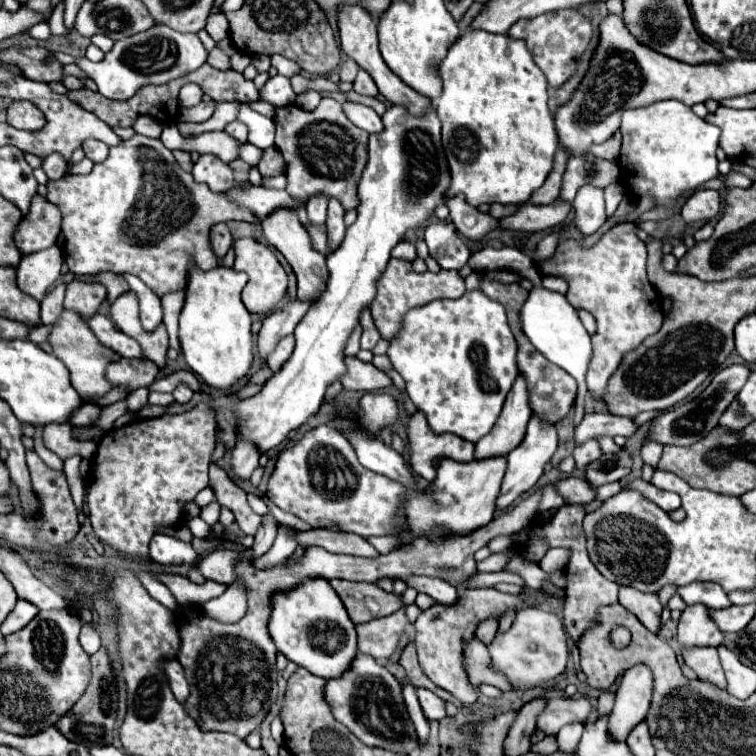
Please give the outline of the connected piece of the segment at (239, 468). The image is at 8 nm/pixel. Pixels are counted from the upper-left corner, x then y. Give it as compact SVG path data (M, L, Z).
M237 437L231 459L235 479L249 479L257 463L259 463L259 451L255 449L255 445L251 445L251 441L247 441L245 437Z

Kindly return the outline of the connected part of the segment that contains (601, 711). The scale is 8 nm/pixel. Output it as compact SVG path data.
M602 691L597 704L598 717L609 714L614 706L615 693Z

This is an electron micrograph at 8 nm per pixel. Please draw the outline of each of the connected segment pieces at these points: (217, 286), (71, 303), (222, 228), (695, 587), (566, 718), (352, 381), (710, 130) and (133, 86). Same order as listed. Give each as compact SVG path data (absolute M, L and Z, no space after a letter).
M191 261L185 305L179 317L179 341L187 365L203 383L225 391L247 373L253 361L251 313L241 301L245 283L247 273L243 271L235 271L233 267L227 269L223 265L203 271Z
M73 279L65 291L65 309L77 311L83 317L97 313L99 305L107 299L107 291L99 283L83 283Z
M217 223L211 227L211 247L213 247L213 253L223 259L225 253L229 251L229 247L233 245L233 235L229 231L229 227L225 223Z
M695 581L689 583L685 587L679 587L677 593L683 597L683 601L687 605L695 605L701 603L709 609L725 609L731 605L731 601L727 599L727 593L721 589L719 583L711 583L711 581Z
M587 697L581 699L549 699L545 711L537 719L537 729L545 735L557 735L567 723L585 723L591 713L591 703Z
M347 357L347 373L341 377L341 385L355 391L375 391L393 385L393 381L373 363L365 363L357 357Z
M657 101L647 107L625 111L621 119L621 135L623 135L621 157L619 157L621 185L625 189L629 187L629 191L637 197L651 195L655 199L655 207L663 207L673 215L675 215L675 209L679 207L679 199L687 197L689 191L695 191L705 181L719 177L717 149L719 149L721 129L697 117L691 111L691 107L683 105L681 101Z
M153 25L143 33L135 33L127 39L121 39L105 55L103 61L93 63L87 57L75 57L75 65L83 69L97 85L99 93L107 99L129 99L141 87L163 85L171 79L183 77L199 69L207 59L207 51L201 41L191 33L177 33L167 25Z

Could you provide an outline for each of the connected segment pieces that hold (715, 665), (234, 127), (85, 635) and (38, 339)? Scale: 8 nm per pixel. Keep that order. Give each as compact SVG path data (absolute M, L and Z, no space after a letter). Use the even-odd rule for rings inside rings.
M713 647L705 649L683 649L683 659L685 663L697 673L697 679L707 681L719 689L727 689L727 679L719 661L719 653Z
M233 121L233 123L229 123L227 127L225 127L225 131L231 135L231 137L235 137L237 141L247 141L247 127L243 125L243 123L239 123L239 121Z
M83 625L81 627L81 645L87 653L95 653L101 647L101 639L99 639L99 631L95 625Z
M39 325L39 327L33 327L29 339L31 339L33 343L45 343L45 341L49 339L49 335L51 335L51 329L53 329L53 325Z

